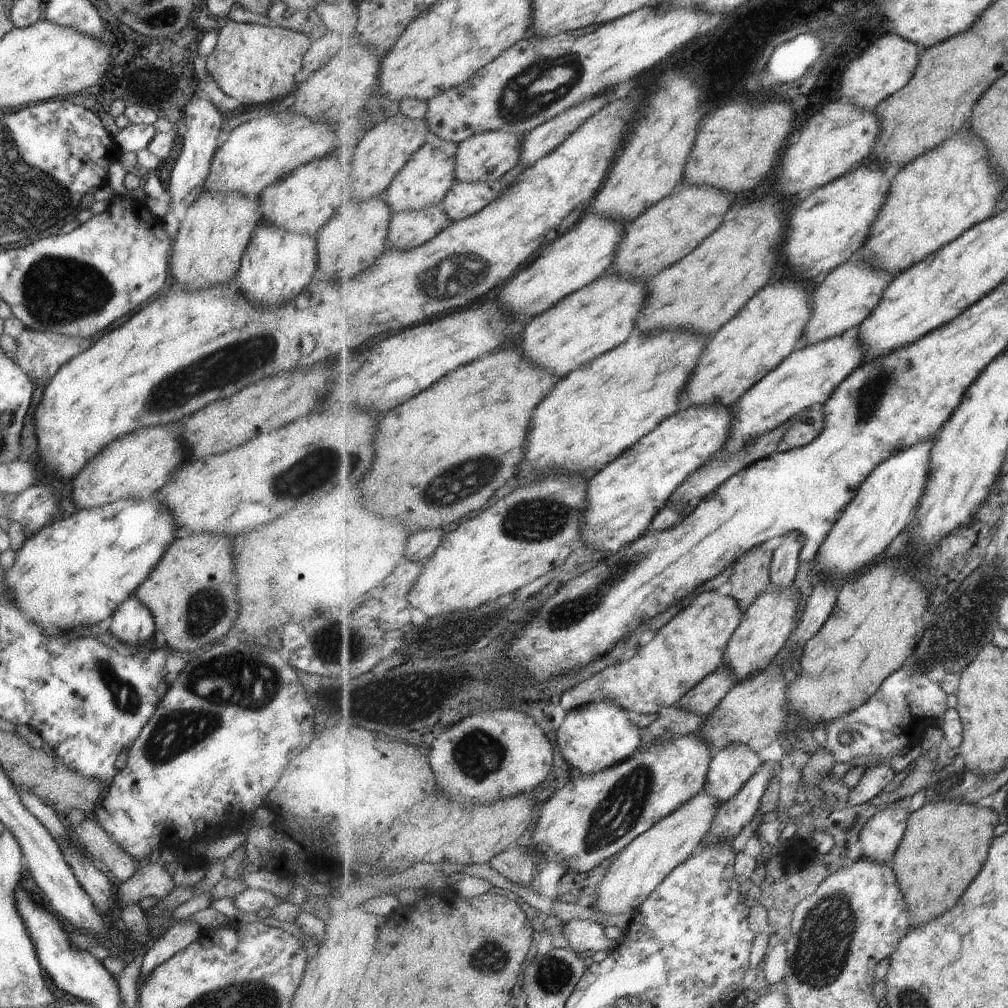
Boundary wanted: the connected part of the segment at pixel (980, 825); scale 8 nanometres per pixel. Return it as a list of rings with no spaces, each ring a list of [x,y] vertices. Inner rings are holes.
[[[938,802],[911,814],[906,835],[891,862],[898,887],[910,909],[910,928],[949,912],[979,876],[995,838],[999,814],[972,804]],[[975,826],[975,830],[973,830]]]

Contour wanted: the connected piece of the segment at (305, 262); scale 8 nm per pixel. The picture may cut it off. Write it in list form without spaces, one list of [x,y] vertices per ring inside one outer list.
[[[259,222],[241,255],[234,276],[235,284],[253,304],[277,306],[281,302],[293,300],[297,292],[309,284],[311,272],[316,270],[316,256],[315,241],[311,234],[295,233],[271,223]]]

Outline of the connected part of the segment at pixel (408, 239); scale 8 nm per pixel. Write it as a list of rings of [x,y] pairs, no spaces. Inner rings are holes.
[[[441,205],[420,211],[393,214],[388,245],[400,251],[419,248],[431,242],[454,222]]]

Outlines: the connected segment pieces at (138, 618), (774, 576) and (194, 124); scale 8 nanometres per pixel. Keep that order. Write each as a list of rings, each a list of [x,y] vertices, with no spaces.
[[[130,595],[125,602],[116,607],[111,623],[108,627],[108,633],[114,638],[127,645],[142,646],[151,634],[157,634],[153,615],[137,600]]]
[[[797,531],[786,534],[779,548],[773,552],[770,581],[776,590],[783,591],[794,585],[805,545],[799,540],[801,536],[803,534]]]
[[[199,92],[194,93],[189,102],[185,104],[184,124],[187,128],[181,138],[181,151],[171,167],[169,173],[169,191],[165,198],[171,203],[191,202],[197,198],[197,194],[204,191],[209,163],[217,148],[217,134],[221,128],[221,112],[207,98]]]

